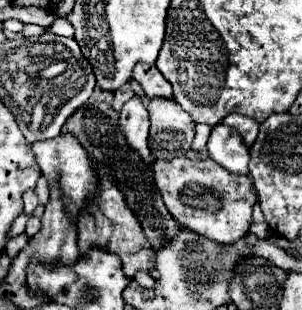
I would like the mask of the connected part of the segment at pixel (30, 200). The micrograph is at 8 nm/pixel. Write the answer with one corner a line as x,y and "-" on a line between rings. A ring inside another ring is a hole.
27,190
27,194
23,194
22,200
23,204
25,204
23,214
30,216
35,210
35,206
39,205
37,194
33,190

